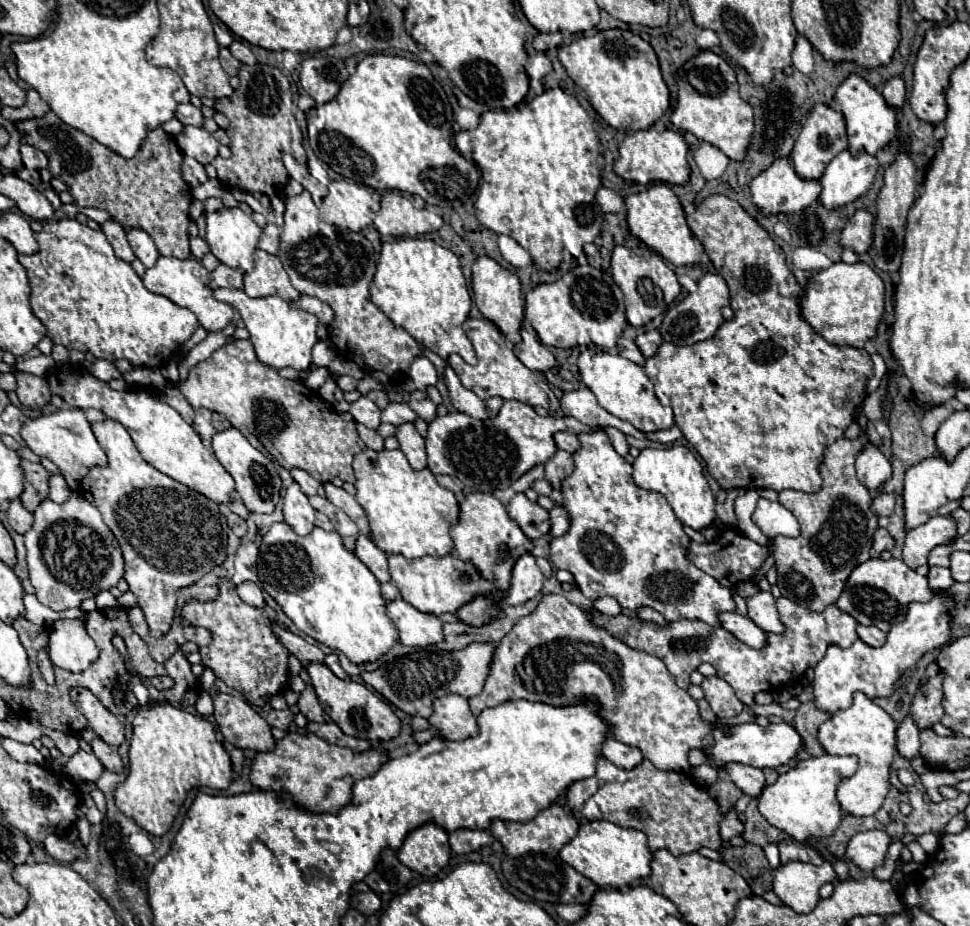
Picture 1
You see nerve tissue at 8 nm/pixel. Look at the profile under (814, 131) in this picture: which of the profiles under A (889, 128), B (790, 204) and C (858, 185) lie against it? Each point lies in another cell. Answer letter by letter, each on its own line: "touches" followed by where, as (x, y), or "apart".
A: touches (845, 130)
B: touches (797, 174)
C: touches (831, 160)

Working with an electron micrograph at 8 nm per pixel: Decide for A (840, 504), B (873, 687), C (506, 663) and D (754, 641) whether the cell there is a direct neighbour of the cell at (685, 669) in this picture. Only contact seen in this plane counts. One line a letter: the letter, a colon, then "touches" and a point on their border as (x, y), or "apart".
A: touches (805, 607)
B: touches (838, 645)
C: touches (637, 650)
D: touches (743, 642)

